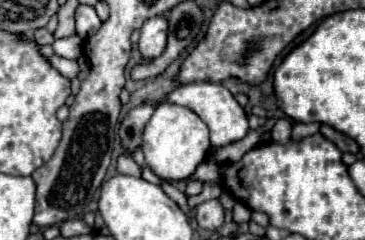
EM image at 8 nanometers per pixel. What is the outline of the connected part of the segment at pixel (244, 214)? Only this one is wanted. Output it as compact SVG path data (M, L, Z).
M236 201L236 205L234 205L234 221L236 223L248 223L250 221L250 209L242 203L242 201Z

